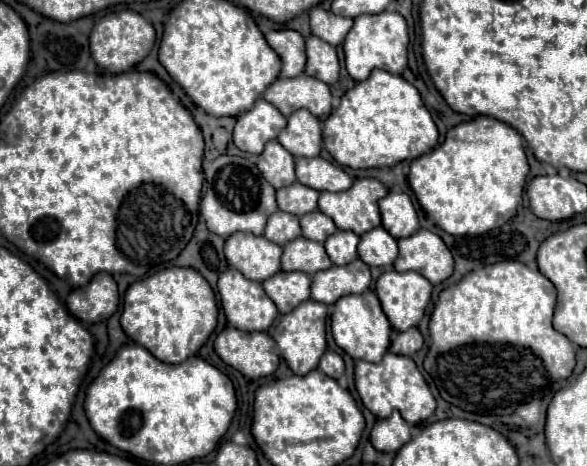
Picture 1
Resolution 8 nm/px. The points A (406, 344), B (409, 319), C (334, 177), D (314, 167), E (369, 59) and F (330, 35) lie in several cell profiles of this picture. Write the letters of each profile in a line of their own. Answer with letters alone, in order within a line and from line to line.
A
B
C D
E
F

